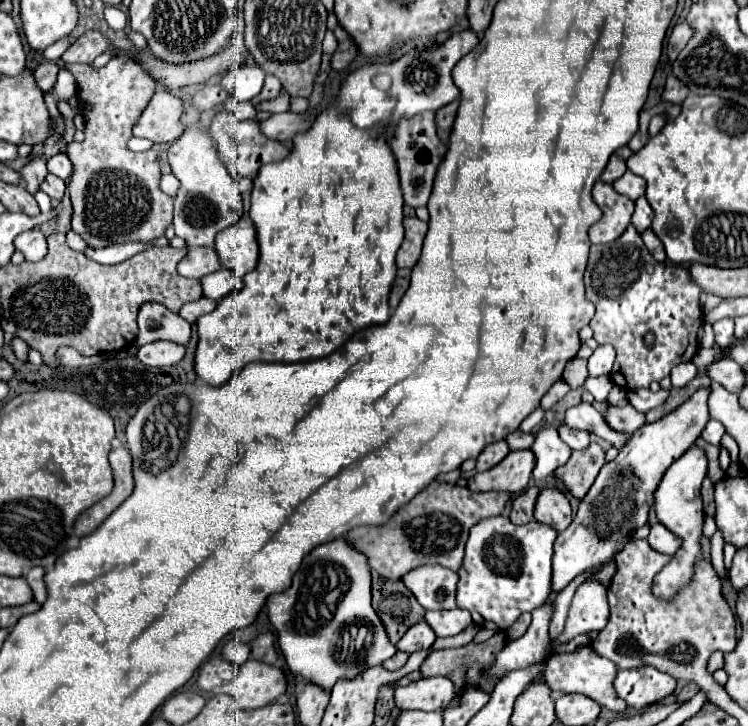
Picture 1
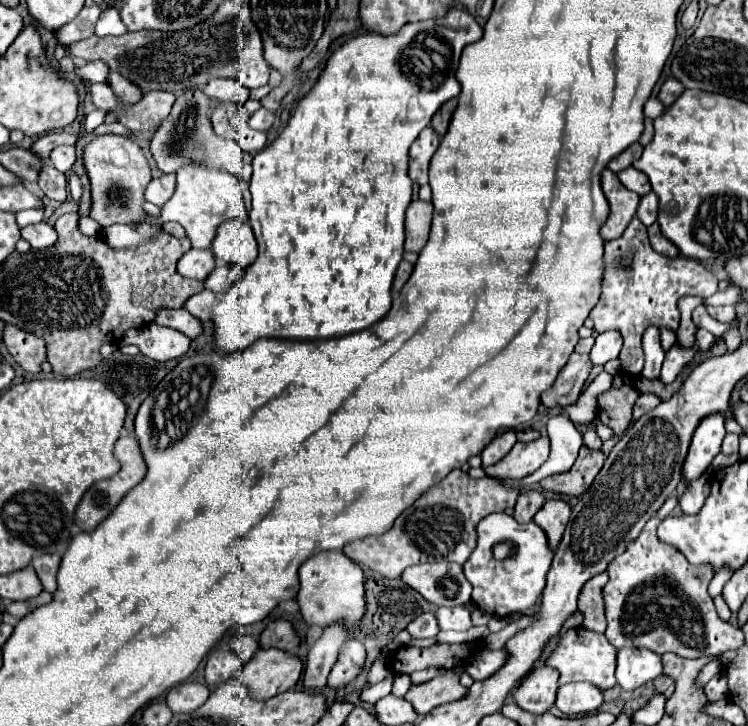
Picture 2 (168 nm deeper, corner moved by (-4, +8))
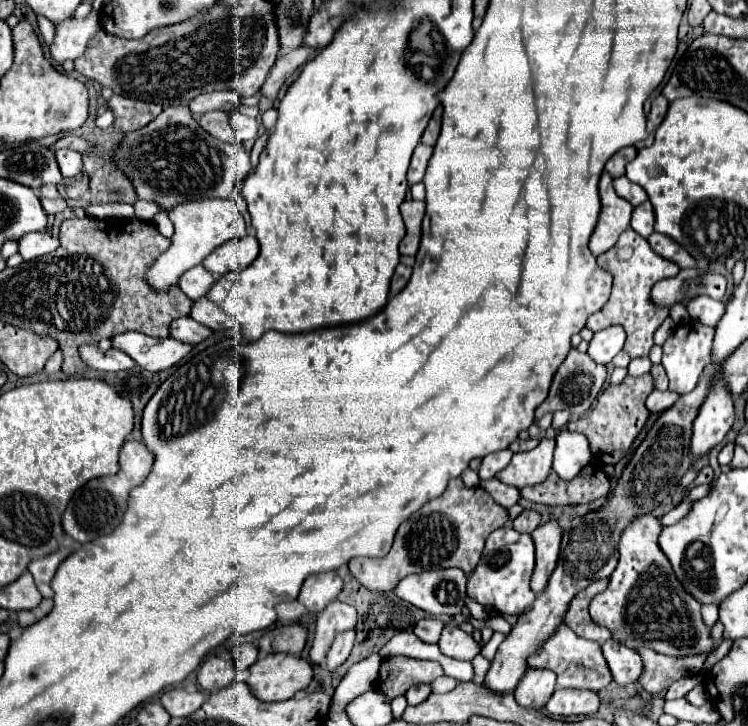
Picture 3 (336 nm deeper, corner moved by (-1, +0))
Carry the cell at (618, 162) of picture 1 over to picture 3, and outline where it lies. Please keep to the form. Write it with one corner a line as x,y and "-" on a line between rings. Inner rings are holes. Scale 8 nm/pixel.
626,149
623,154
623,150
619,150
619,152
615,152
609,160
607,160
607,164
605,164
605,170
613,176
613,178
619,178
619,176
623,176
625,174
625,166
627,166
627,158
625,158
625,154
628,154
629,151

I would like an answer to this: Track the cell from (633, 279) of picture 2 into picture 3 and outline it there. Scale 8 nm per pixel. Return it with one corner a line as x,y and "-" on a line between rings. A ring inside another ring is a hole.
627,228
619,242
607,250
605,254
601,254
597,258
597,264
607,270
611,276
613,276
613,292
607,300
607,304
595,312
593,316
589,316
587,320
587,326
593,330
593,332
599,332
601,328
607,328
609,324
621,324
627,332
627,342
625,342
625,352
631,356
631,358
639,358
639,356
647,356
649,350
653,348
653,334
655,330
663,324
663,320
669,316
665,308
657,308
651,298
649,298
649,292
653,288
655,282
663,280
663,278
671,278
679,272
677,264
673,264
671,260
665,260
661,258
659,254
653,252
653,248
649,246
649,242
639,236
635,230

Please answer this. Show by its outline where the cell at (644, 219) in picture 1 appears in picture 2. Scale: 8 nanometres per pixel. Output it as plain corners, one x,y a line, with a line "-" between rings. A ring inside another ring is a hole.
654,192
642,196
636,216
638,216
638,218
642,220
642,224
646,224
646,226
650,226
650,224
656,222
656,216
658,216
658,196
656,196

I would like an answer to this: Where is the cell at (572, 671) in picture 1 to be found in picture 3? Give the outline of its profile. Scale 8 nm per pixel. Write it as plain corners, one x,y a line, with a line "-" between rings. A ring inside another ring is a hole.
561,624
553,636
543,642
543,646
527,658
527,664
531,668
549,668
557,674
557,686
559,688
587,688
587,690
595,690
599,692
601,688
605,688
613,678
609,672
609,666
603,658
601,646
593,640
581,638
577,636
567,624

